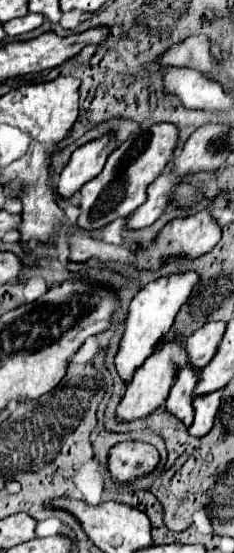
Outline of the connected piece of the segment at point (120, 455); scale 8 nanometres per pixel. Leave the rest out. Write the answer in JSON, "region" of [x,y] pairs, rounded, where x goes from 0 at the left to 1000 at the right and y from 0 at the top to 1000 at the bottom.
{"region":[[[551,796],[474,810],[457,828],[457,850],[491,875],[543,875],[645,857],[679,839],[679,817],[662,807]]]}

